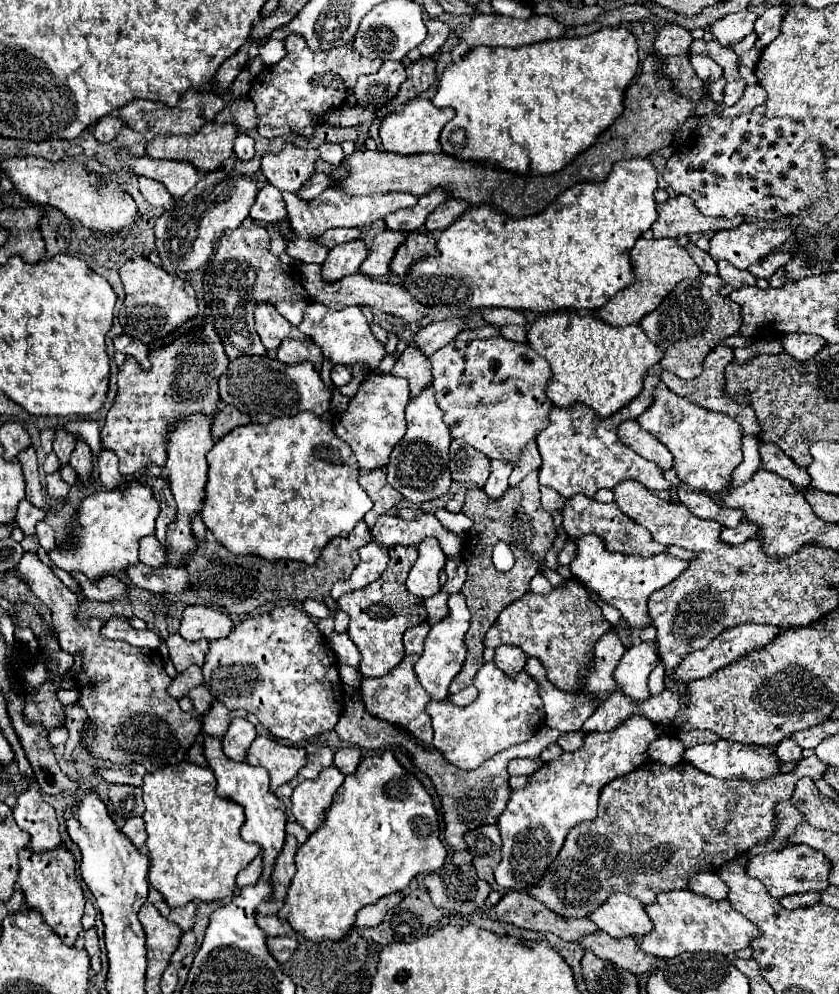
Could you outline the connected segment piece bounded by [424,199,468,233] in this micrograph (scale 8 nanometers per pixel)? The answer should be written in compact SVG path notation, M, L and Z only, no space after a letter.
M446 199L432 215L428 215L426 219L426 231L436 231L436 229L446 229L452 221L456 221L456 217L460 217L464 211L468 211L468 205L464 205L464 201L452 201Z

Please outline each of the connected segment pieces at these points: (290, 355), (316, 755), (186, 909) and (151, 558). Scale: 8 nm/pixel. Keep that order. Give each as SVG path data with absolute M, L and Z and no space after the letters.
M284 339L278 347L278 361L282 363L300 363L310 361L314 363L316 371L322 367L322 351L314 345L312 339Z
M316 741L306 743L306 765L300 769L304 779L314 779L322 769L330 767L334 761L334 751L326 745L318 745Z
M160 899L160 901L156 901L154 905L156 905L156 909L160 911L162 917L170 919L172 923L176 923L182 931L192 929L192 925L194 925L194 911L196 911L196 905L194 905L194 903L192 903L192 905L184 905L184 907L170 909L168 905L164 905L164 899Z
M154 535L140 539L140 561L154 569L166 565L166 549Z

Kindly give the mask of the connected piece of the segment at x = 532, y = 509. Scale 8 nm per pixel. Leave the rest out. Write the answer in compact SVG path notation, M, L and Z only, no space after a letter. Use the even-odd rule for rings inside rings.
M528 473L524 481L516 489L508 489L500 501L488 501L484 497L482 489L468 489L466 491L466 503L464 503L464 515L472 519L472 527L464 537L464 549L462 549L462 561L466 565L468 579L462 587L462 593L466 597L468 609L472 613L472 625L466 637L468 655L464 661L462 671L454 677L450 683L450 693L458 693L464 687L472 685L472 677L482 667L482 651L484 651L484 635L496 621L498 613L510 605L512 601L520 599L530 589L530 579L540 571L540 563L544 561L544 553L552 547L556 539L556 529L552 515L540 505L540 491L538 491L538 473ZM504 541L514 551L514 567L508 573L498 573L492 563L492 547Z

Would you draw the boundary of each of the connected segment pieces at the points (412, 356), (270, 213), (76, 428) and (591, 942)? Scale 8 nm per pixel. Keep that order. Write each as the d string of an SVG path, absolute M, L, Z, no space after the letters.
M406 349L404 355L396 361L396 365L392 369L392 375L408 379L410 395L416 397L432 383L430 359L420 357L420 353L416 353L416 349Z
M266 185L260 191L260 197L256 199L256 203L252 205L250 217L262 223L274 223L274 221L286 219L286 203L282 193L274 185Z
M70 421L64 425L64 429L68 433L72 433L74 437L82 439L90 449L92 449L92 455L94 459L98 457L100 453L100 431L98 431L98 423L96 421Z
M600 931L600 933L594 933L592 937L584 937L584 941L578 941L578 943L588 951L592 951L596 957L612 961L614 965L634 973L636 977L642 977L658 969L658 959L654 955L644 953L638 947L638 941L634 937L612 939Z

